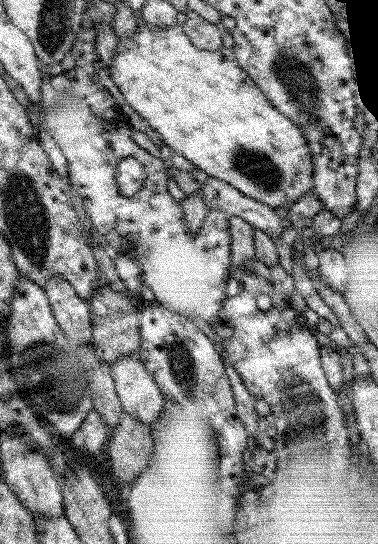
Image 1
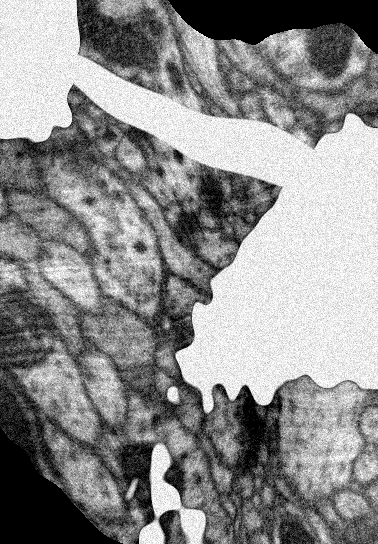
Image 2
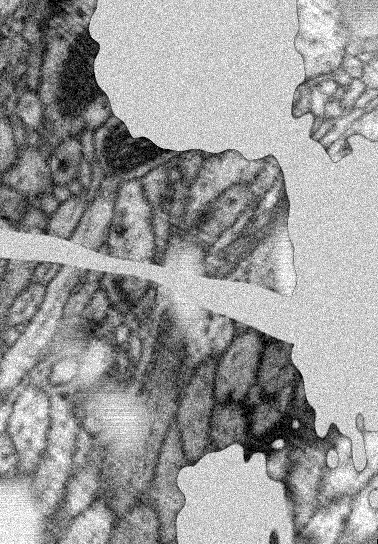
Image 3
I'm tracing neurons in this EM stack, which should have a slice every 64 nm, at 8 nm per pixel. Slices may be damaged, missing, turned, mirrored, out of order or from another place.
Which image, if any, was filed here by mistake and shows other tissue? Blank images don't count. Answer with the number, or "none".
none

